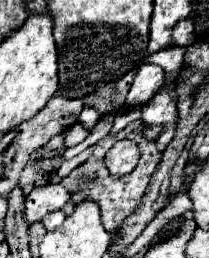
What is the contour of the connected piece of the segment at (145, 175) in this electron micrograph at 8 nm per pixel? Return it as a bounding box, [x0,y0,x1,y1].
[61,120,161,232]

